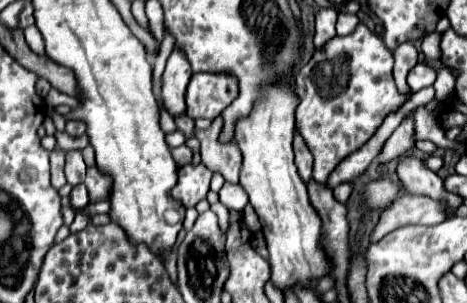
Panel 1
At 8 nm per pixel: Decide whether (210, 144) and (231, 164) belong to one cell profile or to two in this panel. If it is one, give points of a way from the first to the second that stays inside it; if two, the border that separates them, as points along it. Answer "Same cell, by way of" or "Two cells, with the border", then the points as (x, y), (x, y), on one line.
Same cell, by way of (230, 165)

